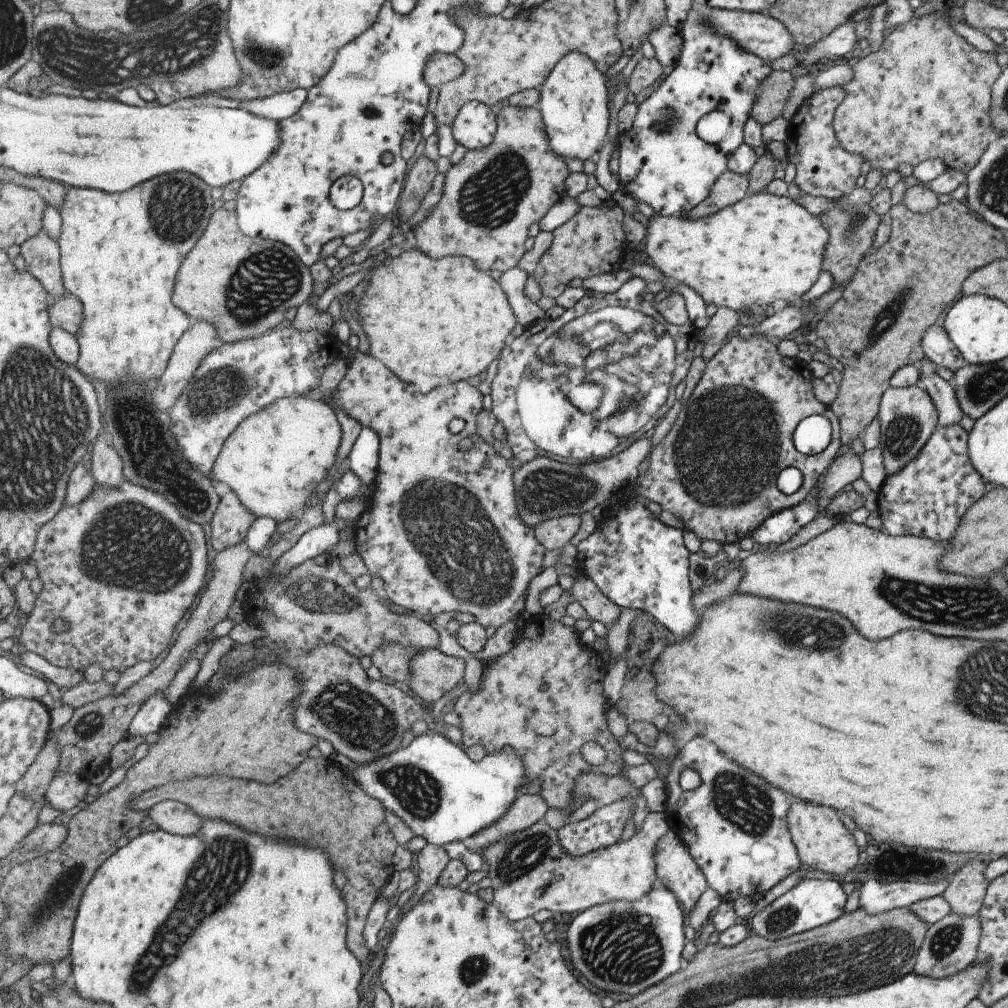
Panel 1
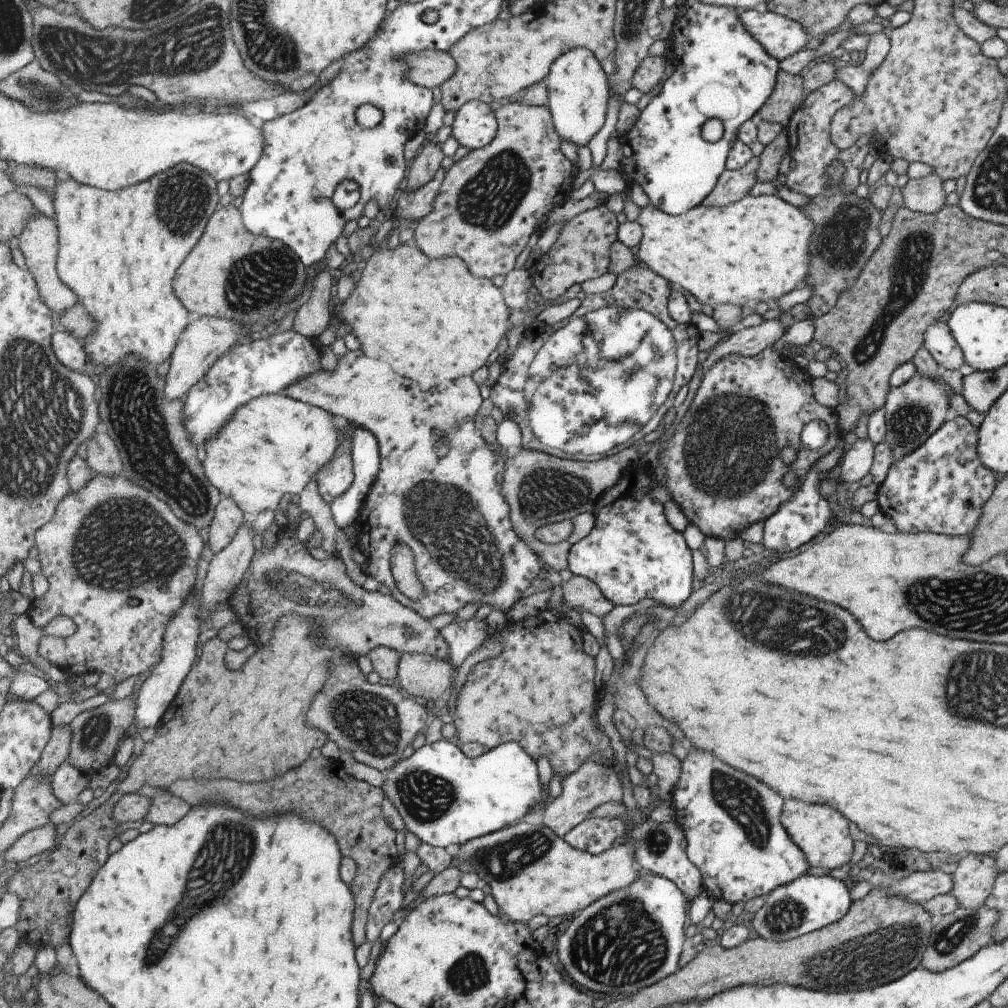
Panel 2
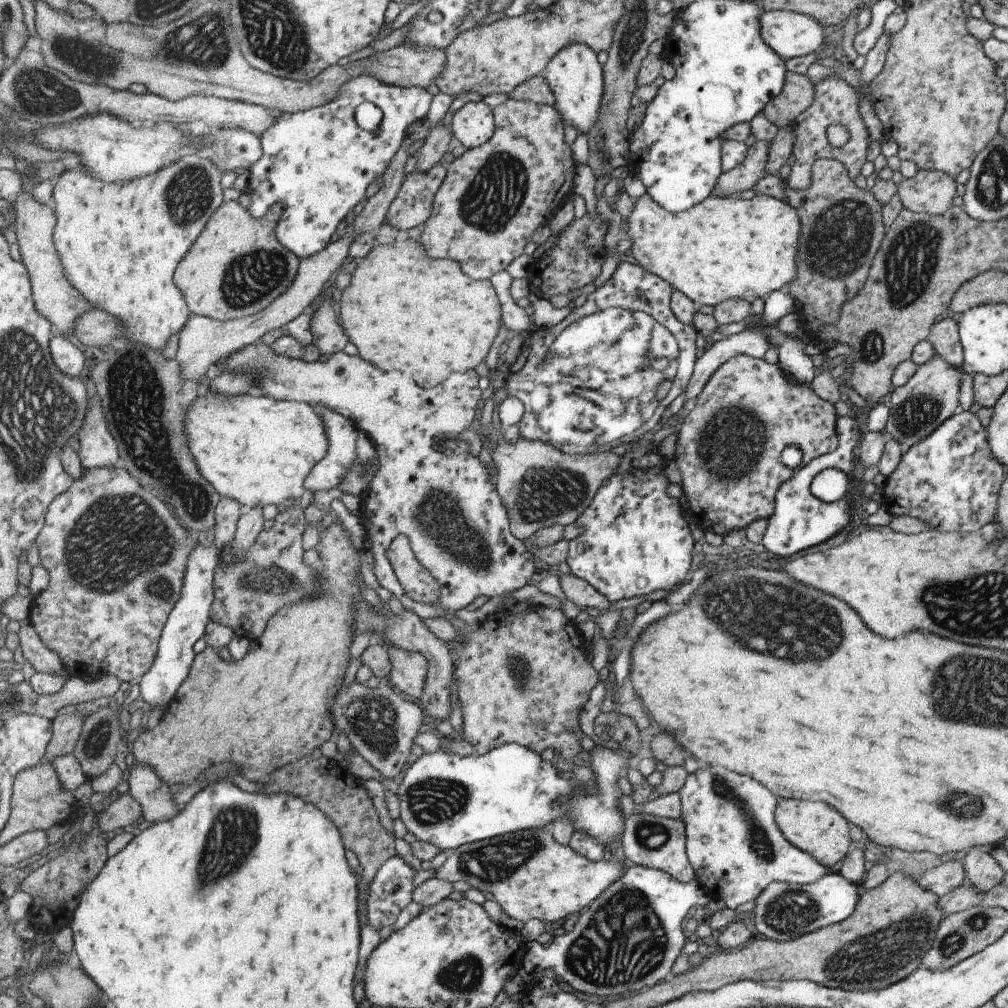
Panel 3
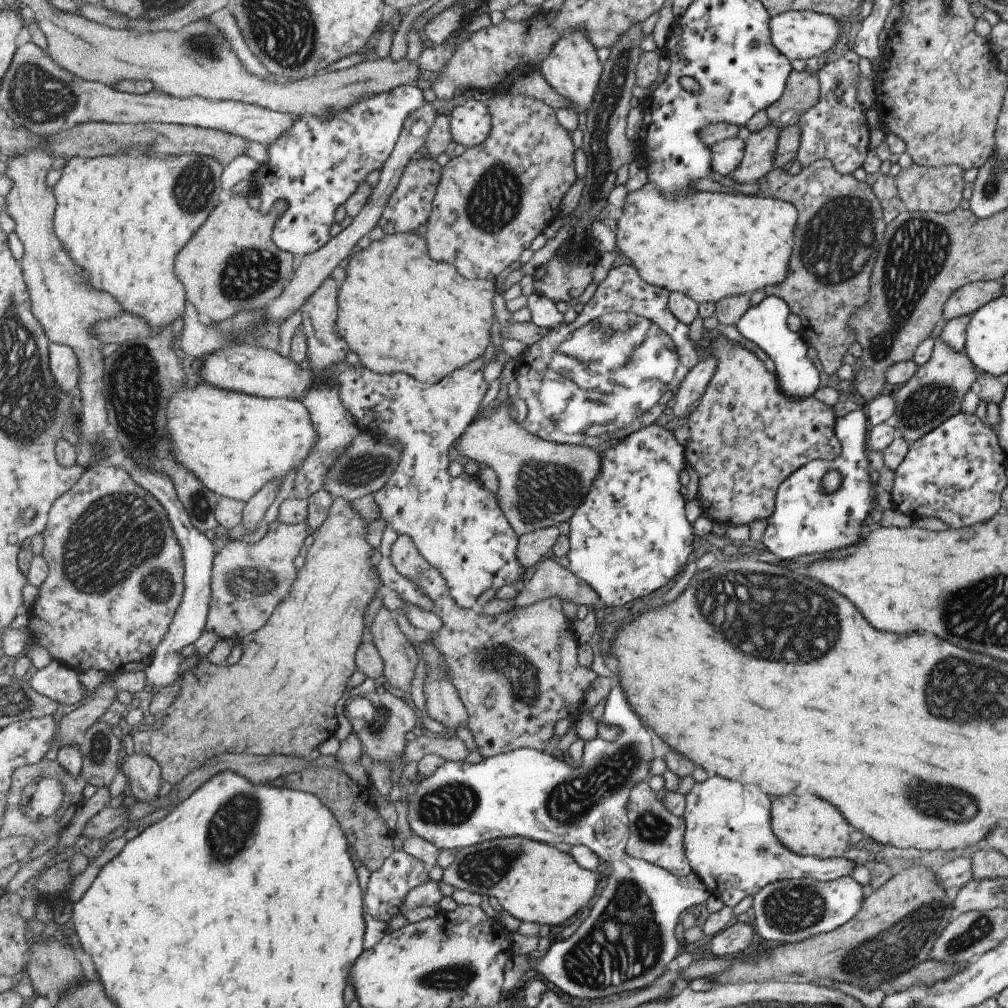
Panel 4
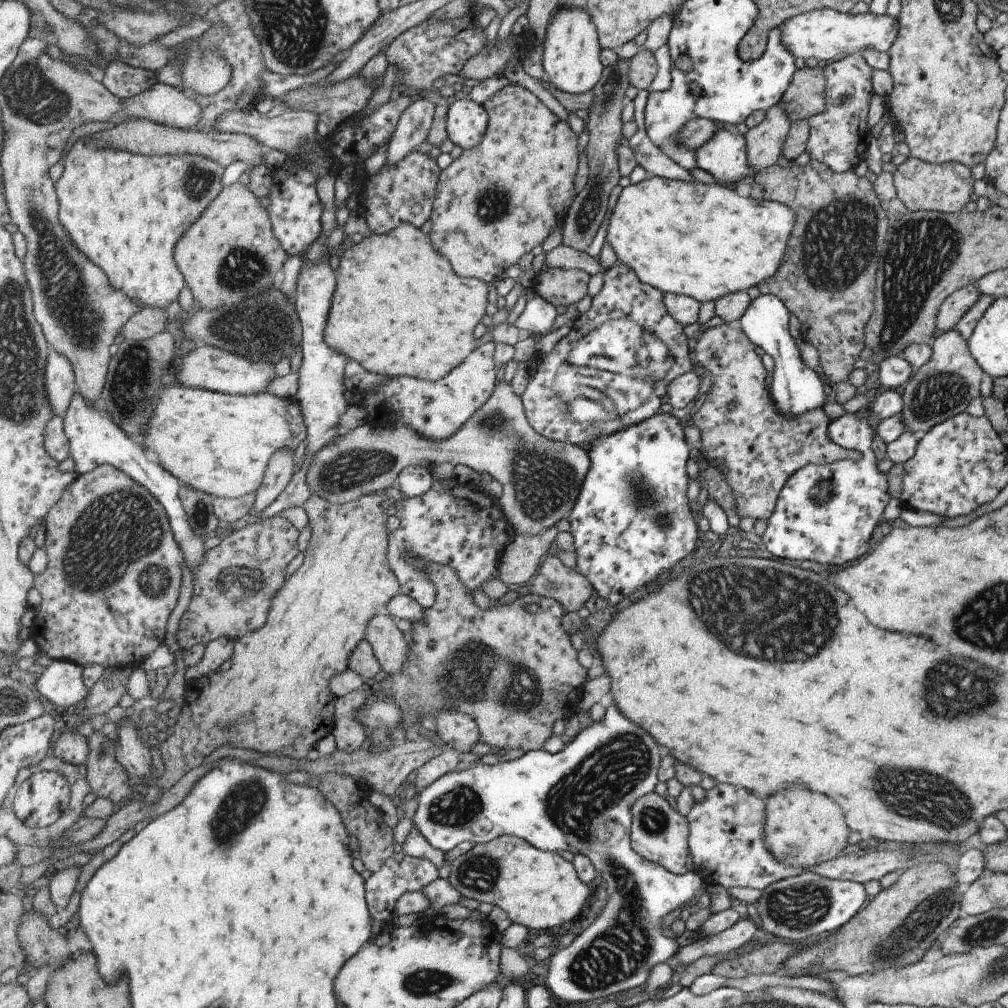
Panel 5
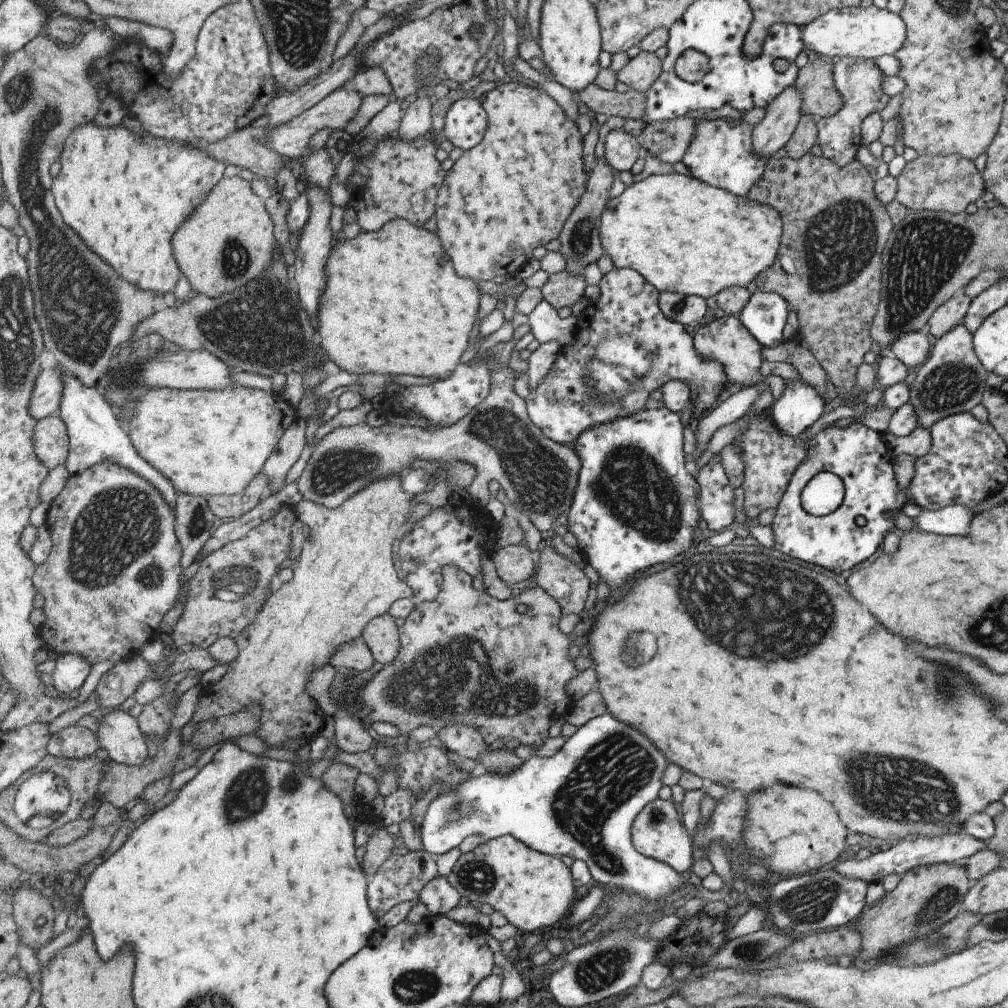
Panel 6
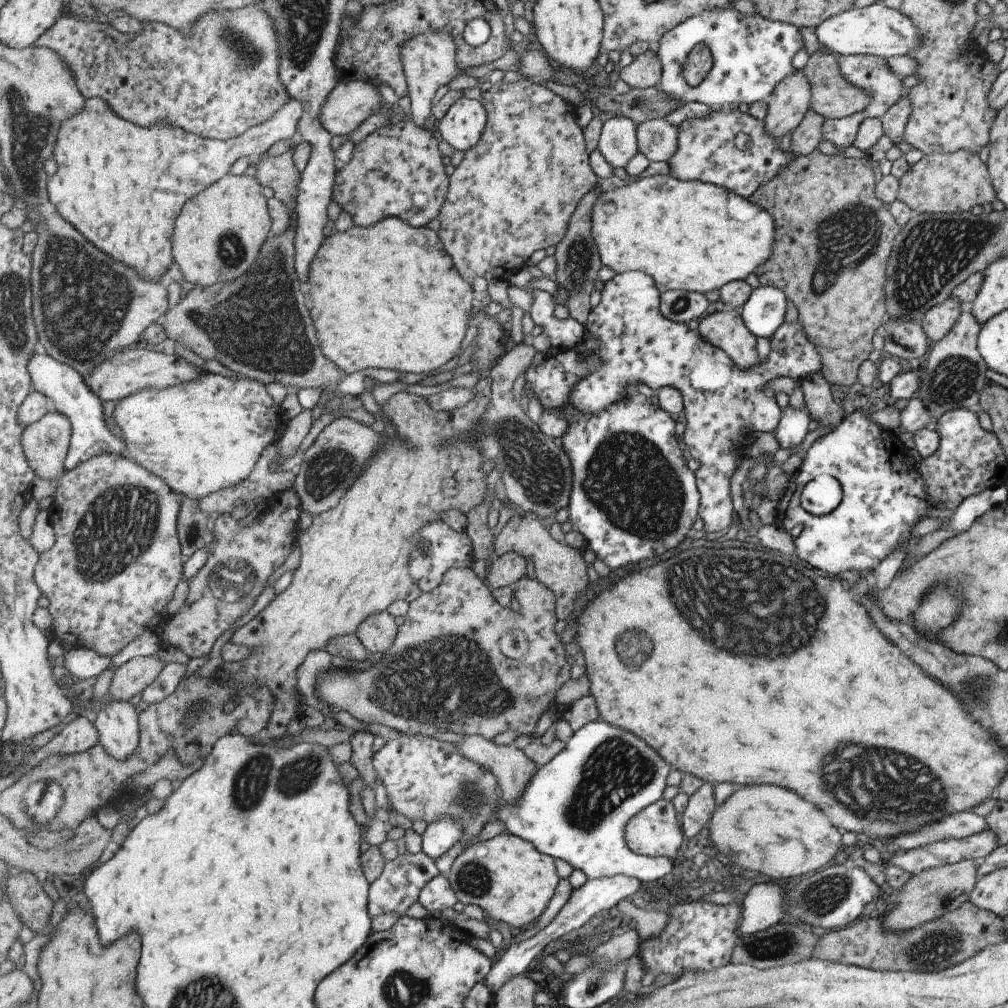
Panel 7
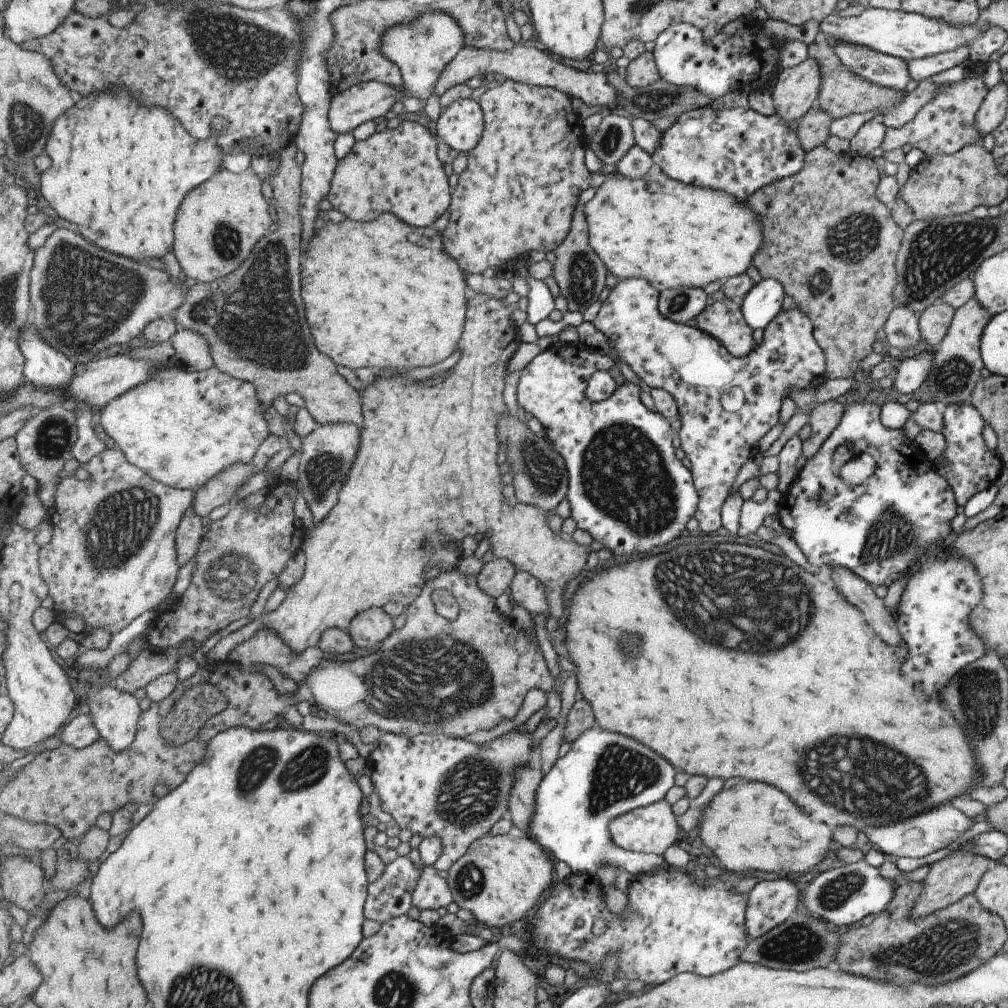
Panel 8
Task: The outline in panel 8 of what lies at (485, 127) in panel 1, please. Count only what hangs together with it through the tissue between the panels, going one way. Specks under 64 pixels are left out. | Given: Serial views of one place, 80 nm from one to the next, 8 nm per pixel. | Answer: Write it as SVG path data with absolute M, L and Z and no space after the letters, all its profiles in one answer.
M459 99L441 112L436 132L457 152L471 152L484 134L484 112L480 101Z

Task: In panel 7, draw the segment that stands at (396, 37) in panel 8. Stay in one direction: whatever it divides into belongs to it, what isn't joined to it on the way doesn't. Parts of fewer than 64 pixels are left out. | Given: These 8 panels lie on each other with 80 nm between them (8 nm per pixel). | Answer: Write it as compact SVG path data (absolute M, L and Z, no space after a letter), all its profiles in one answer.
M432 30L410 38L400 48L404 60L405 74L410 88L411 116L416 125L425 124L433 114L433 98L441 86L448 85L460 72L457 66L458 46L449 31Z

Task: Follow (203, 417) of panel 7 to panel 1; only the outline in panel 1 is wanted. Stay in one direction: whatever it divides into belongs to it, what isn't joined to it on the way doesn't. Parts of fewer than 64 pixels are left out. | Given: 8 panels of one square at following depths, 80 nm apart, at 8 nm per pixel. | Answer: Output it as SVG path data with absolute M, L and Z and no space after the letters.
M309 396L277 399L236 428L217 456L212 480L227 484L253 515L283 522L297 516L311 492L327 478L341 438L341 424L329 403Z

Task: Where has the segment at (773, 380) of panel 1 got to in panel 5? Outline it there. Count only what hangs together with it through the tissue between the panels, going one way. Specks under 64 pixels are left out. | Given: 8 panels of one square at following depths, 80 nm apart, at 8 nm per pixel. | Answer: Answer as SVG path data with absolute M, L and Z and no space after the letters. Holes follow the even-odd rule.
M714 321L702 327L693 340L693 358L715 378L704 404L692 416L695 426L699 429L702 446L699 452L702 461L715 458L727 466L729 471L724 481L728 482L727 485L735 495L736 513L740 518L749 516L765 521L773 512L779 491L798 468L808 464L830 463L848 456L849 453L828 439L826 430L829 423L822 408L813 409L799 419L786 419L778 413L770 396L765 396L763 383L766 374L760 357L753 351L755 345L743 334L739 326ZM731 400L734 400L737 406L728 412L725 406Z

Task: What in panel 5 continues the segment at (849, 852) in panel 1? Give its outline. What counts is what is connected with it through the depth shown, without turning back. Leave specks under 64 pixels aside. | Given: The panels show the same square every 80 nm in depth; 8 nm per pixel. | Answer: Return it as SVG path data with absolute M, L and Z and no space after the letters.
M793 786L765 800L764 846L785 865L818 865L834 859L846 847L847 826L843 814L829 798Z

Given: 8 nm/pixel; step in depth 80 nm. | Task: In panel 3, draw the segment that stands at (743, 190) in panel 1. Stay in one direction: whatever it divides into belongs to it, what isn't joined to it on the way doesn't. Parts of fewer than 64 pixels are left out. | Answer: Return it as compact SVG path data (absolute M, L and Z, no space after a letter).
M755 139L751 146L746 147L743 160L719 176L711 194L731 197L730 194L737 196L737 192L752 188L759 178L765 176L768 146L767 141Z

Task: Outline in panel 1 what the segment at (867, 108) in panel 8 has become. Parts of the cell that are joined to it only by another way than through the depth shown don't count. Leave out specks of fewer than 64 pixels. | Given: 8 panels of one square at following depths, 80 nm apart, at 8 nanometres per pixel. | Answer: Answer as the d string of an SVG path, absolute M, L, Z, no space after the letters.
M772 70L760 84L756 93L756 102L750 110L750 117L760 125L781 116L781 110L787 104L789 92L793 88L794 73Z

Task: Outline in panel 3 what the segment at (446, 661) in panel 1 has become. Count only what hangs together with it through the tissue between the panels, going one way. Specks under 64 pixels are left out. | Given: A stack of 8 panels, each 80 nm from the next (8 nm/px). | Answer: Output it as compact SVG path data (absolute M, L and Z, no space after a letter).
M389 641L381 642L388 650L392 662L392 672L389 681L399 690L420 698L424 686L429 681L430 668L425 655L417 651L408 651Z

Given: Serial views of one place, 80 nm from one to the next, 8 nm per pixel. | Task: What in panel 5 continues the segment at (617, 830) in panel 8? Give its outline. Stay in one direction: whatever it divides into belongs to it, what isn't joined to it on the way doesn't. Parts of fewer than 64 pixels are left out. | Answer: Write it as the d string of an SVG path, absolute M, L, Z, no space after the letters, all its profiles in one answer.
M654 791L636 802L632 810L632 847L647 860L662 864L669 872L678 875L691 870L691 853L688 849L688 820L681 818L669 804L667 798Z

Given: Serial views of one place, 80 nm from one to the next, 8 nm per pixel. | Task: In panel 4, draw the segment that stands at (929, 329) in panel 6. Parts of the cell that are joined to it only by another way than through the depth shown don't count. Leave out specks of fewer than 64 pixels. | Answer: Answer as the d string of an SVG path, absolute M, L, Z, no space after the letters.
M1000 280L975 281L955 289L942 306L942 316L948 320L971 315L993 298L1003 295Z

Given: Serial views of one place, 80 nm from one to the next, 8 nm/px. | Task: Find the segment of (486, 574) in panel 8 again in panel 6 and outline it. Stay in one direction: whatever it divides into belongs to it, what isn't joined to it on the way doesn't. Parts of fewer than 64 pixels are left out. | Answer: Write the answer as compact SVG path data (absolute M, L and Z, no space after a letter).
M509 545L494 556L499 576L507 584L522 583L535 574L538 563L533 563L527 545Z

